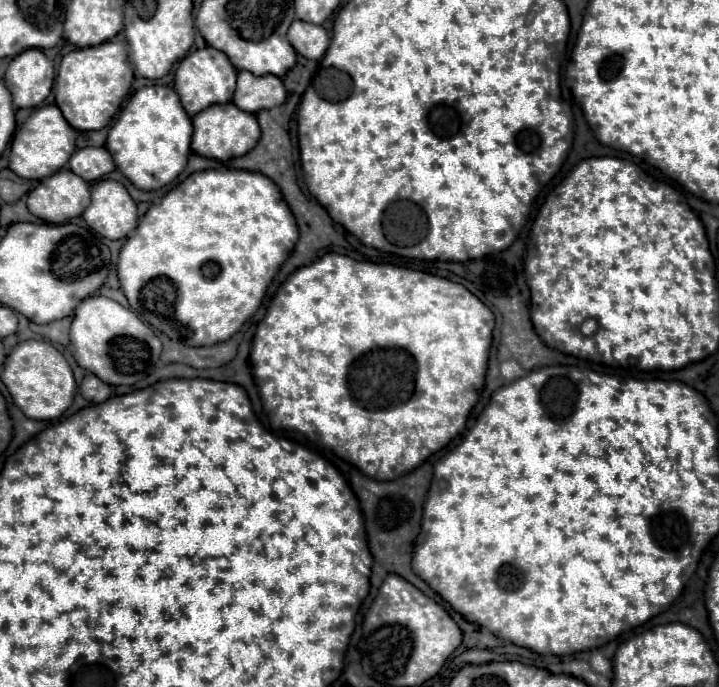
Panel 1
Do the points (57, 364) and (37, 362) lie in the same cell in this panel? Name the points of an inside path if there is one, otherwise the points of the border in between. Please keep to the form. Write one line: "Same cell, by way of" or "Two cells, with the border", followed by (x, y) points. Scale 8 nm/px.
Same cell, by way of (47, 362)

